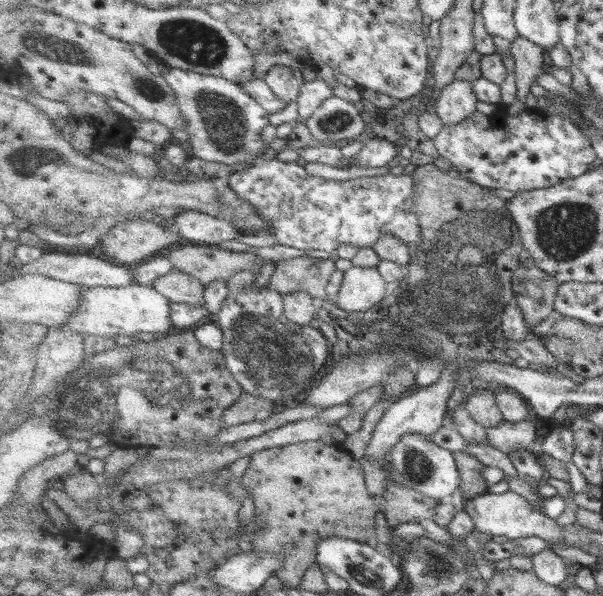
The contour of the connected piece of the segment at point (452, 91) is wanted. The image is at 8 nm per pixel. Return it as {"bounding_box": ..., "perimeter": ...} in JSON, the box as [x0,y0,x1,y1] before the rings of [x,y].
{"bounding_box":[434,79,478,126],"perimeter":[[[456,79],[441,90],[434,105],[438,116],[446,126],[470,118],[476,112],[478,100],[473,83]]]}

